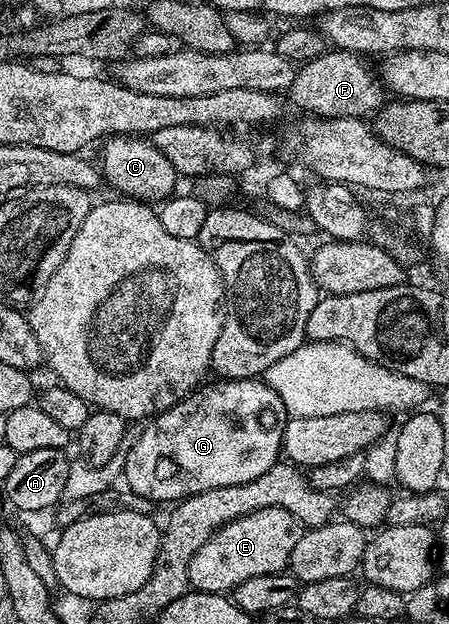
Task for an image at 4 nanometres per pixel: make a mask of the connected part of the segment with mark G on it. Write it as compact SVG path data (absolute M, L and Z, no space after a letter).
M237 378L234 380L215 380L212 386L204 385L202 388L196 389L194 392L181 399L177 405L170 406L163 413L155 415L146 423L147 426L139 434L139 439L130 446L126 451L127 463L124 464L123 470L127 473L126 485L133 491L140 493L141 496L151 498L156 504L162 502L178 503L180 500L187 498L190 494L200 494L206 490L213 488L221 488L222 486L240 486L249 480L257 480L257 476L261 476L261 472L269 472L269 468L273 468L276 462L280 461L281 451L283 448L283 427L289 417L287 409L281 404L281 398L277 396L277 392L273 392L273 388L267 386L266 381L256 380L253 378Z

